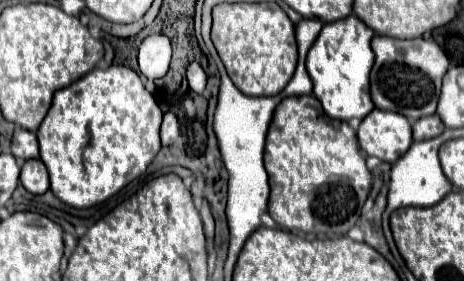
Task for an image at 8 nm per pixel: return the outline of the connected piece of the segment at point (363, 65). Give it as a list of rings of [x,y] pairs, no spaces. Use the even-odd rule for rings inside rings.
[[[348,16],[338,22],[324,24],[320,36],[308,52],[306,68],[314,82],[314,96],[322,102],[324,112],[336,120],[362,120],[366,114],[374,110],[374,102],[370,98],[370,70],[374,64],[374,52],[370,48],[370,40],[374,30],[368,28],[358,16]]]

